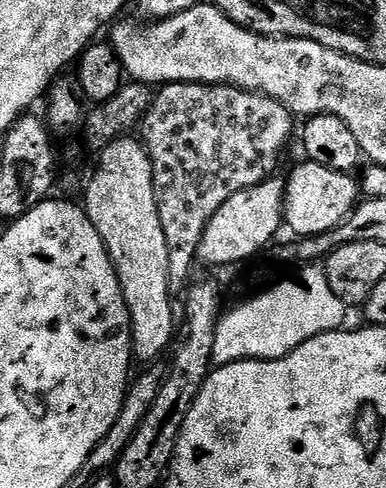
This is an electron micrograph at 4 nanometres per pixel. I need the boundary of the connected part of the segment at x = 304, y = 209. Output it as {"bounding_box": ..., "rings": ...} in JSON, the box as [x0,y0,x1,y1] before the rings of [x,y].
{"bounding_box":[283,160,362,238],"rings":[[[301,160],[289,174],[286,174],[284,185],[284,220],[283,225],[288,226],[300,238],[314,238],[317,234],[329,234],[334,228],[338,228],[345,222],[357,202],[362,198],[362,186],[359,181],[352,179],[351,173],[343,174],[334,168],[322,168],[322,164]]]}

